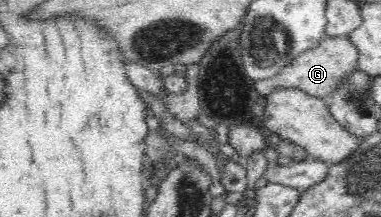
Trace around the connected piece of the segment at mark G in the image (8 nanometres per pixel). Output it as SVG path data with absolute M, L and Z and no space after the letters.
M348 36L325 37L313 49L307 50L291 60L277 75L269 79L255 81L255 89L261 97L267 97L275 89L286 87L287 89L300 89L307 95L325 99L339 85L341 80L346 79L347 74L358 69L358 57L358 49L349 41Z

